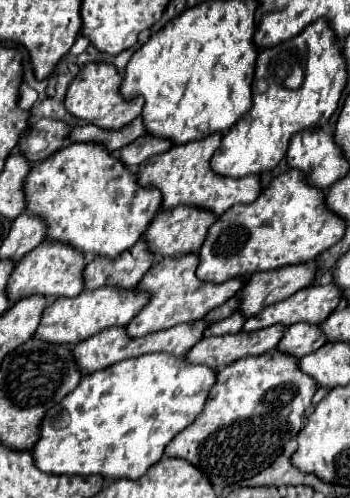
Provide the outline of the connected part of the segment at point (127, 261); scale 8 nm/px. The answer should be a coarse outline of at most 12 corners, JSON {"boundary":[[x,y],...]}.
{"boundary":[[146,241],[118,255],[92,259],[86,289],[136,287],[152,263]]}

